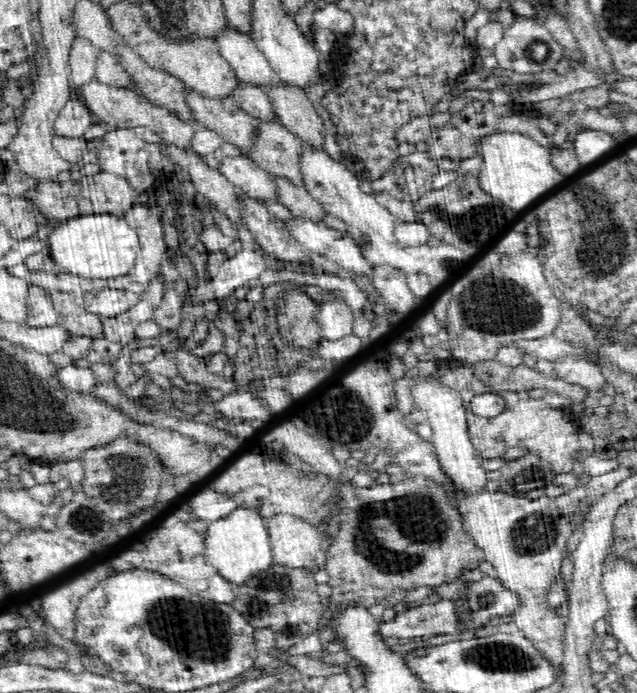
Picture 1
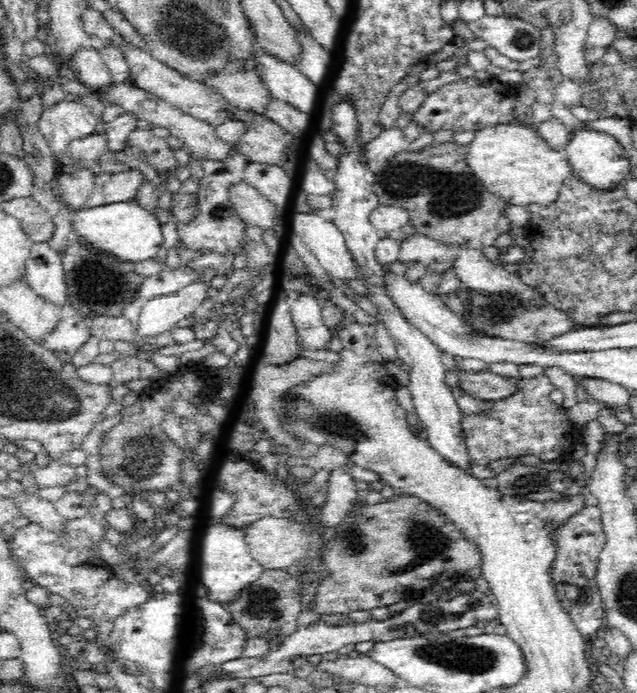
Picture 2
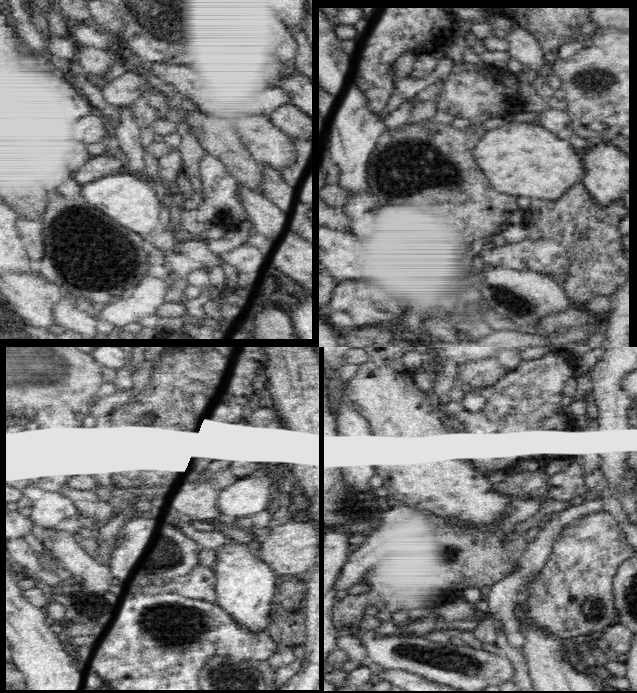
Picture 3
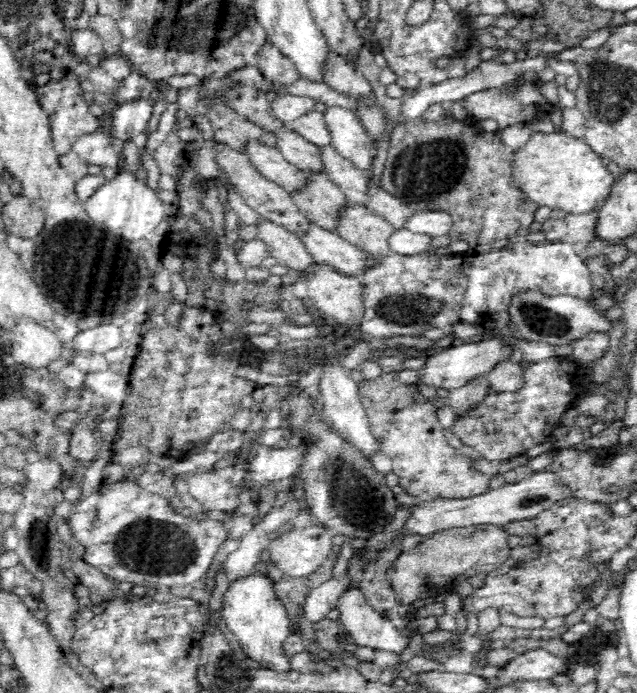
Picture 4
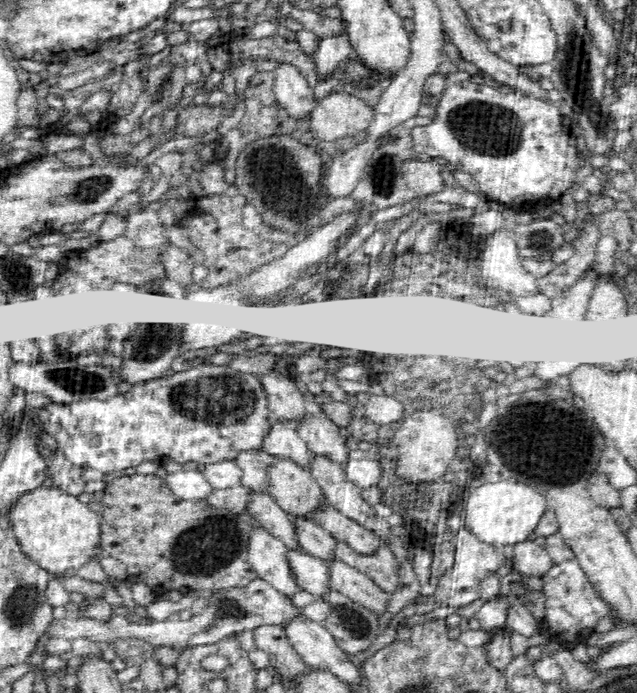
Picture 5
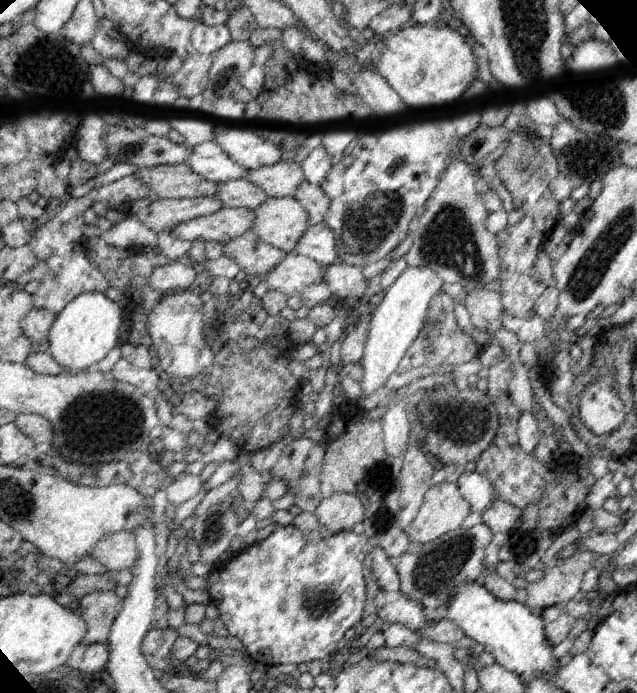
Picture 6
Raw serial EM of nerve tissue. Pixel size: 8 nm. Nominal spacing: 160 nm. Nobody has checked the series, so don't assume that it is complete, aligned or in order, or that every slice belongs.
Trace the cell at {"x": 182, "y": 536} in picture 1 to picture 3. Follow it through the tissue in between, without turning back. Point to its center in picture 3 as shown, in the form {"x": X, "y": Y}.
{"x": 199, "y": 585}

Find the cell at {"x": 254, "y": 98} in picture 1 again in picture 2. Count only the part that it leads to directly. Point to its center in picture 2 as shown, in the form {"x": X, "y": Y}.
{"x": 296, "y": 122}

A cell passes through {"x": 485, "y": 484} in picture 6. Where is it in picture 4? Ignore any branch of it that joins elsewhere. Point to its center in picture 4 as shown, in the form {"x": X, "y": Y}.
{"x": 368, "y": 629}

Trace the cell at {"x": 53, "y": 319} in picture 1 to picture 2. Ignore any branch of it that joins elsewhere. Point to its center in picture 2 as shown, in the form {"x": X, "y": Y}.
{"x": 44, "y": 270}

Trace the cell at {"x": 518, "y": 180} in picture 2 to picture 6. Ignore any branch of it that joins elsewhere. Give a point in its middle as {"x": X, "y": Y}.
{"x": 424, "y": 67}

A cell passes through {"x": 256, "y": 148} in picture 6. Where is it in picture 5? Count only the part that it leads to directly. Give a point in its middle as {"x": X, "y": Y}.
{"x": 267, "y": 556}

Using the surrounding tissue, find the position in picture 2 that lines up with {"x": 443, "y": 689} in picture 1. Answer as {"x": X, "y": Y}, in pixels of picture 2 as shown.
{"x": 432, "y": 691}

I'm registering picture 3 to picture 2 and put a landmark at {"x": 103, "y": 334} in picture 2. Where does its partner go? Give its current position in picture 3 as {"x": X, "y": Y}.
{"x": 93, "y": 306}

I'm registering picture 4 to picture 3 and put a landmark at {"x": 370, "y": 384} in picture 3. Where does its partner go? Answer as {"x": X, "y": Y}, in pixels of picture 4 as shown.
{"x": 373, "y": 403}

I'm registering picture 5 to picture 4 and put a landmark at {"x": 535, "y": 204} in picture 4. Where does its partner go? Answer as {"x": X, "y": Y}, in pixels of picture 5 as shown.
{"x": 101, "y": 502}

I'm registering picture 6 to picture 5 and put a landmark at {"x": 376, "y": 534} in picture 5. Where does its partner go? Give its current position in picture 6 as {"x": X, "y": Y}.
{"x": 165, "y": 239}

